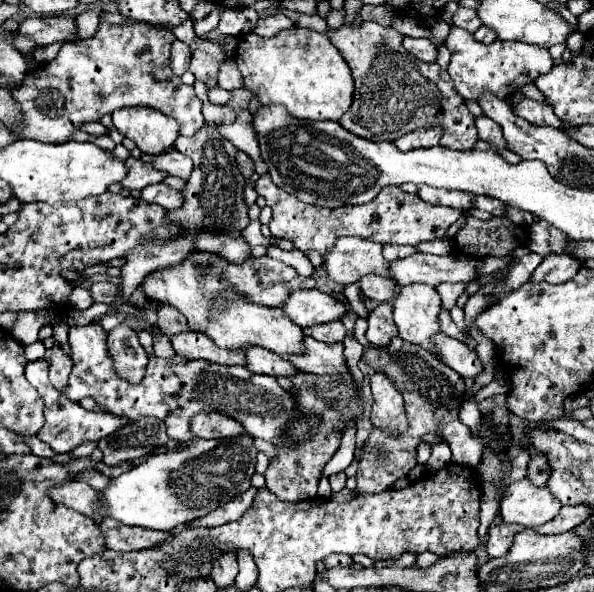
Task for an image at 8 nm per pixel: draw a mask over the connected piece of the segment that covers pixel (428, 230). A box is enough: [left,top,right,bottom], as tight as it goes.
[256,174,464,256]

